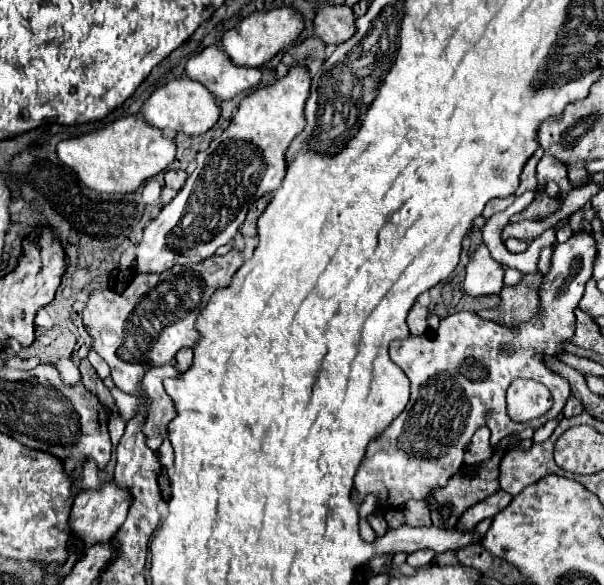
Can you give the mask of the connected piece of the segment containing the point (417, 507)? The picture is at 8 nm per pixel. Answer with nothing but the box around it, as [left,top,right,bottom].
[399,500,431,526]

